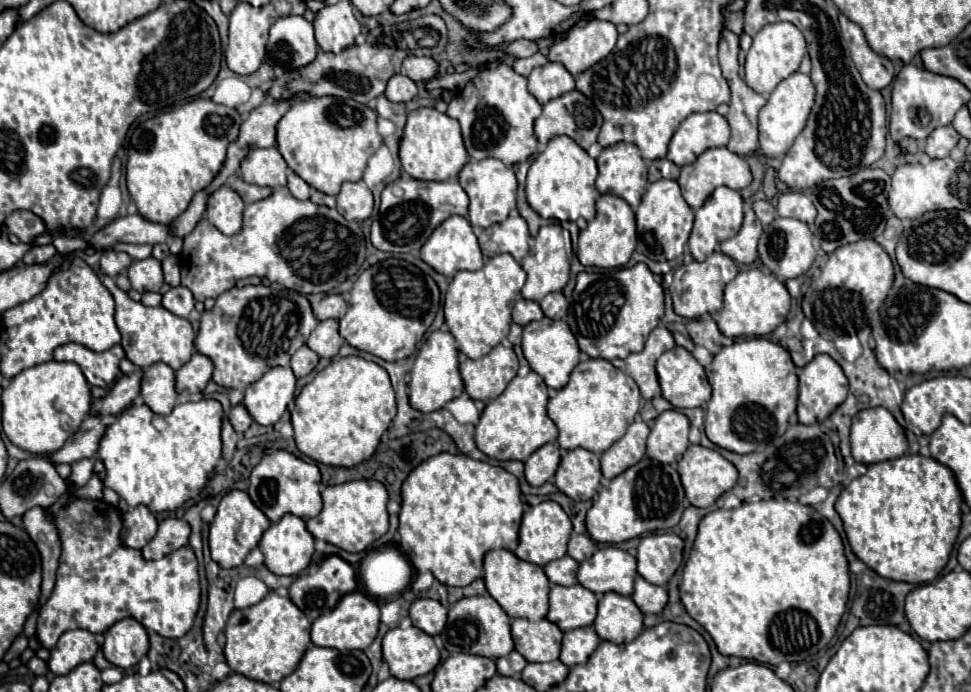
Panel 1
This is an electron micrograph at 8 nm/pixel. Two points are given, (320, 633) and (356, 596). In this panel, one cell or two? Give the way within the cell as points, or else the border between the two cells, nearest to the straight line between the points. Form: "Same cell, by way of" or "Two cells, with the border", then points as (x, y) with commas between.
Same cell, by way of (316, 628), (323, 624)

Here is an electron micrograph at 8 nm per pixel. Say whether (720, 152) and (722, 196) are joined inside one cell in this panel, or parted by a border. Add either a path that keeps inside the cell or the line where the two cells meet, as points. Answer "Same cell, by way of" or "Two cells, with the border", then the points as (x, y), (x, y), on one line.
Two cells, with the border (694, 210), (700, 209), (717, 187), (725, 186), (735, 189), (735, 191), (740, 191)

